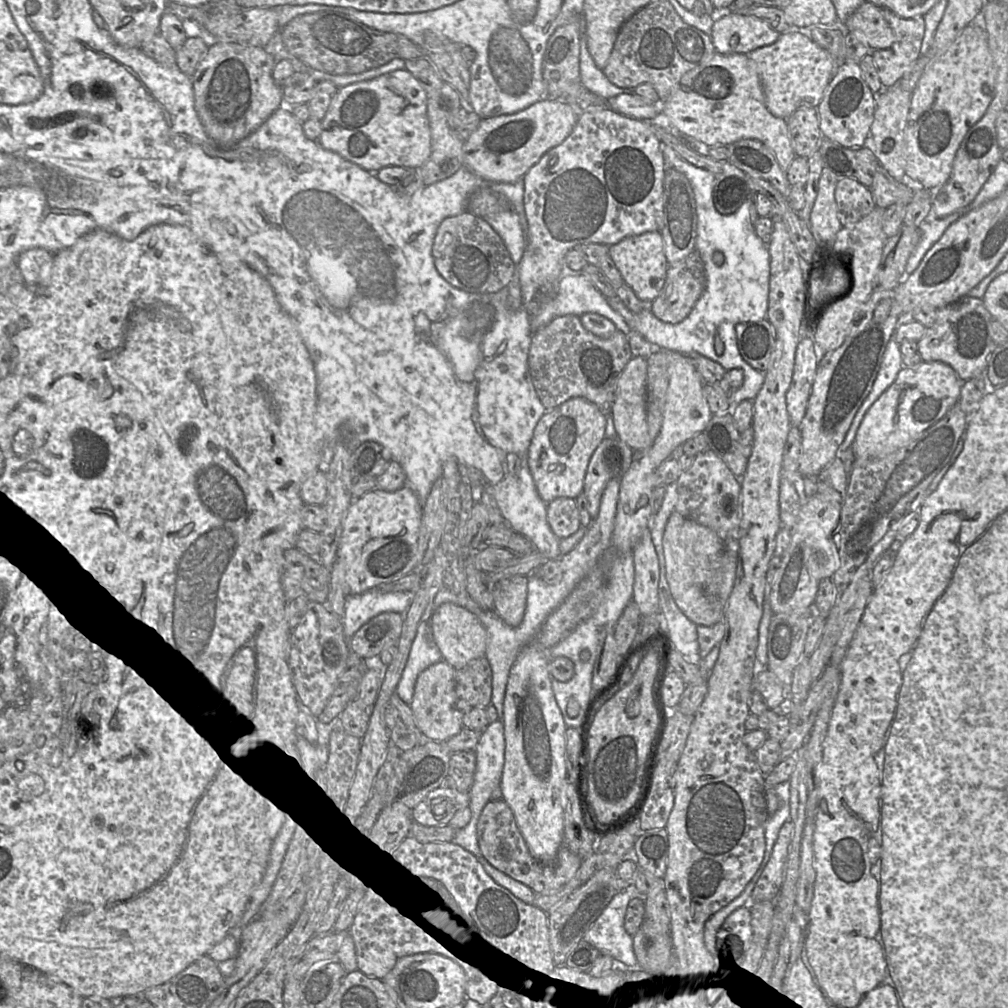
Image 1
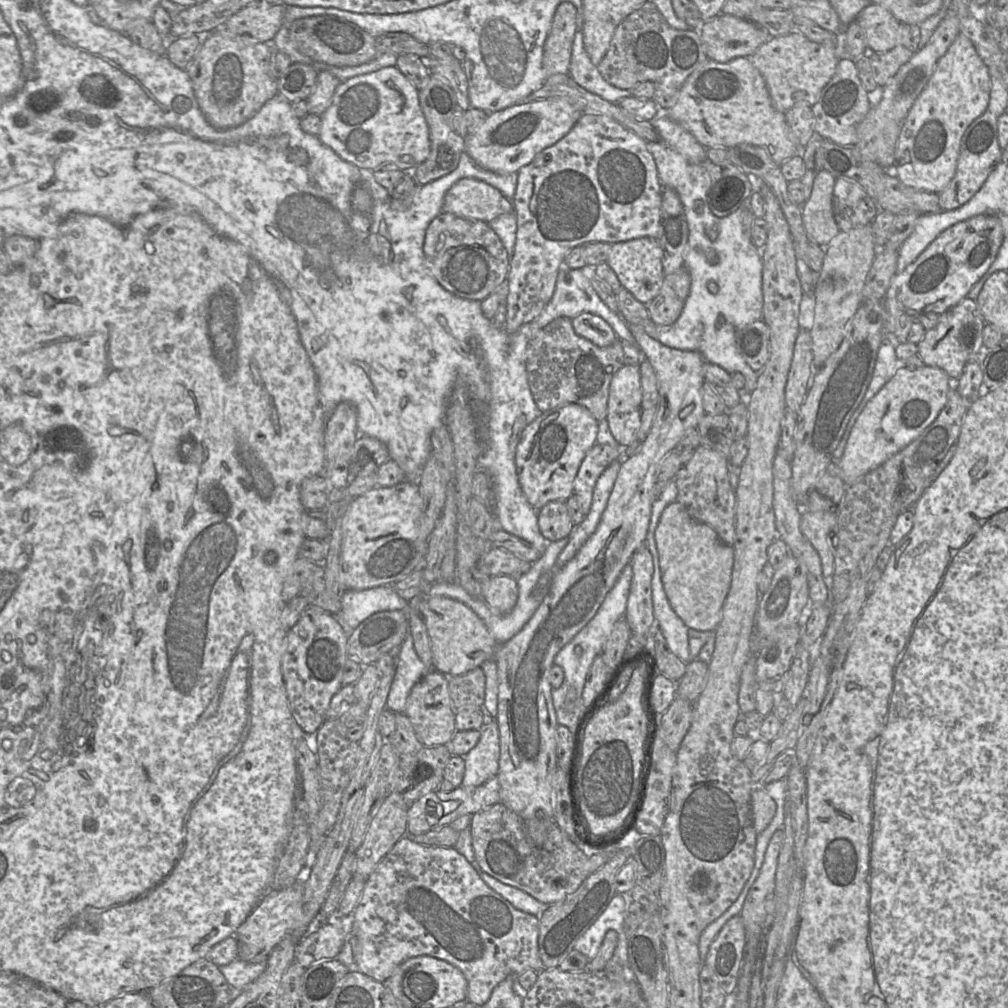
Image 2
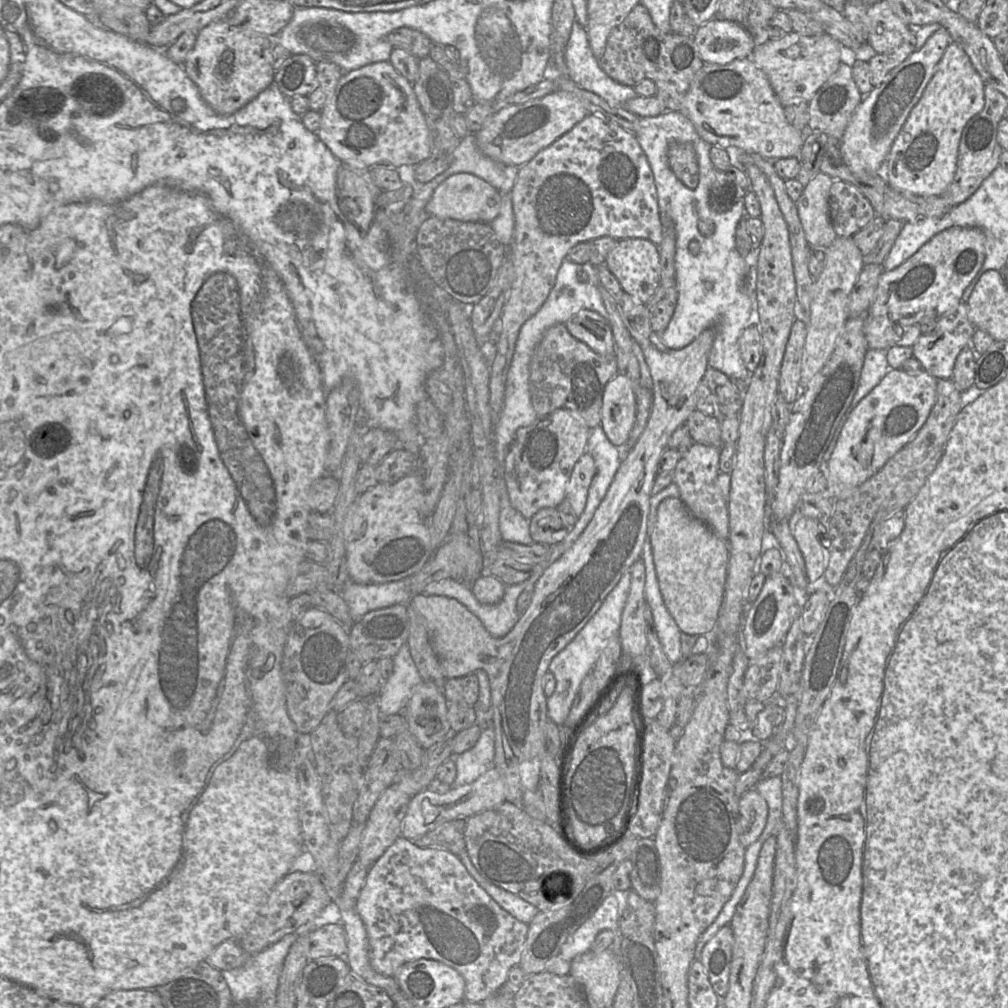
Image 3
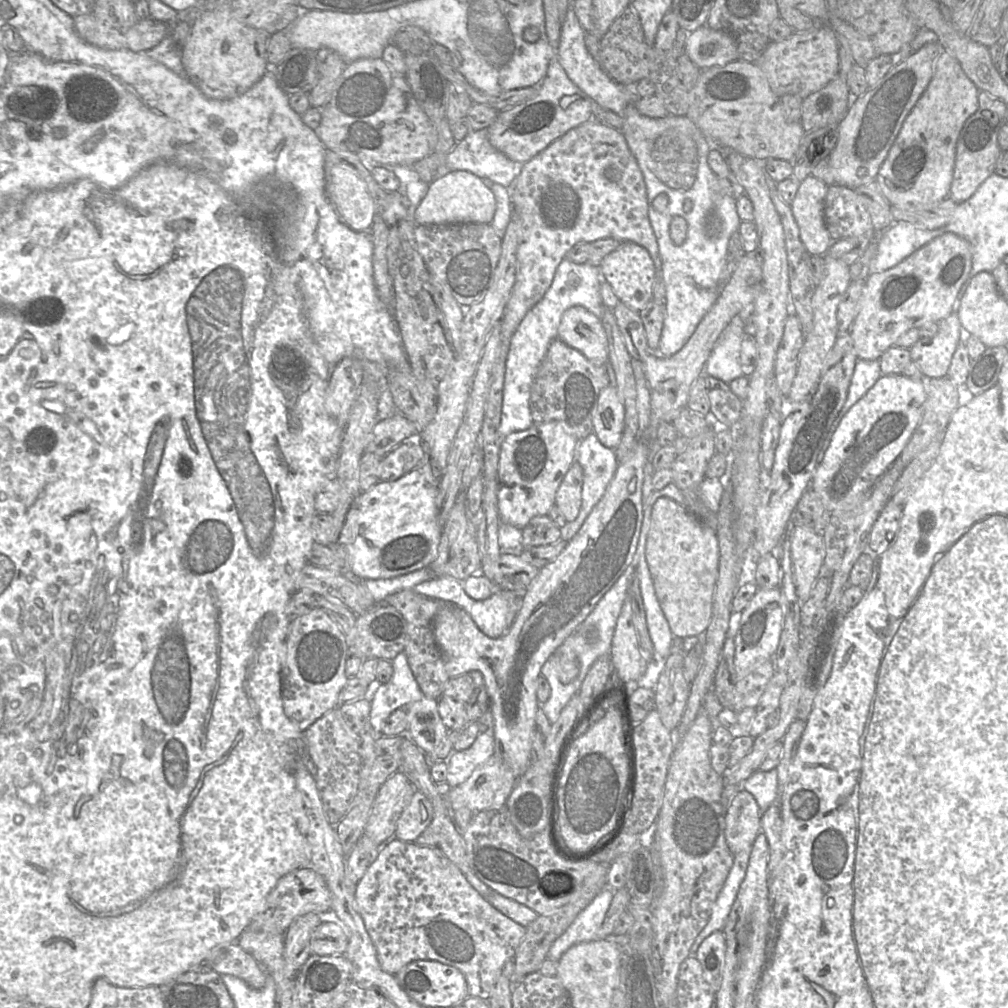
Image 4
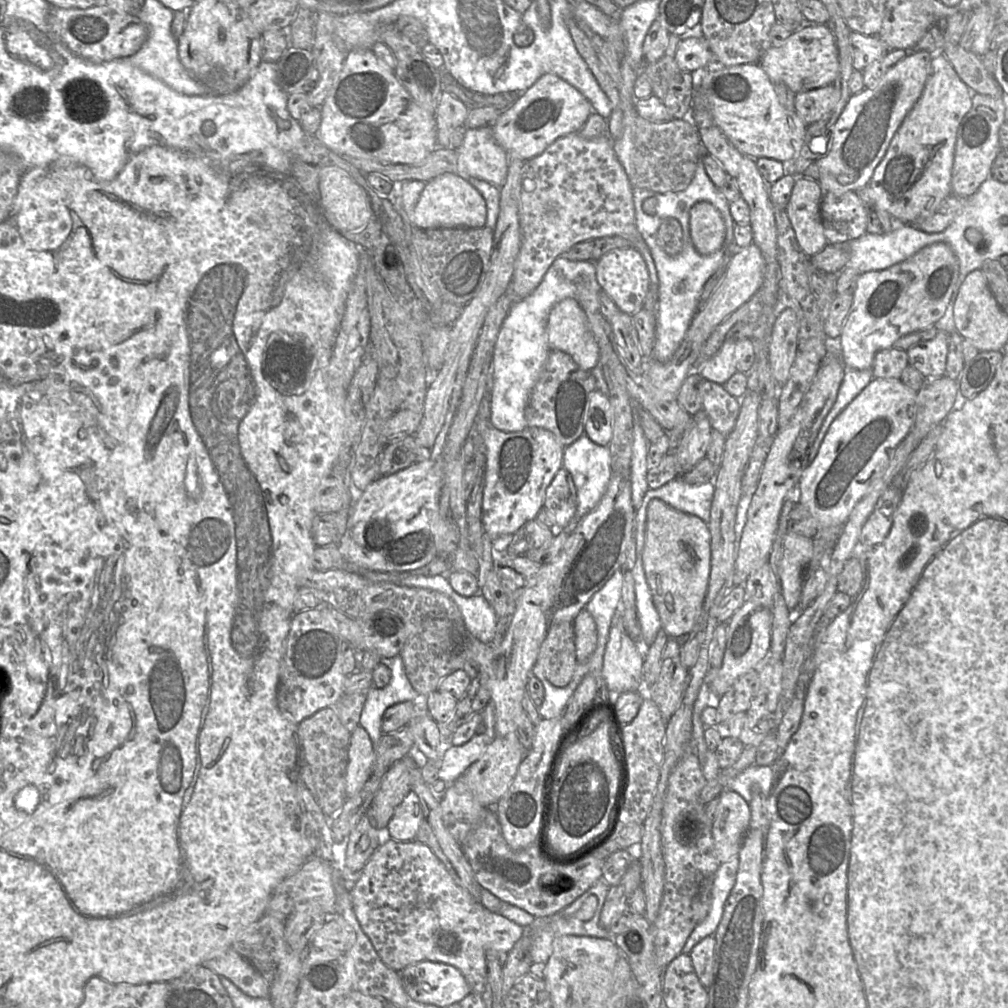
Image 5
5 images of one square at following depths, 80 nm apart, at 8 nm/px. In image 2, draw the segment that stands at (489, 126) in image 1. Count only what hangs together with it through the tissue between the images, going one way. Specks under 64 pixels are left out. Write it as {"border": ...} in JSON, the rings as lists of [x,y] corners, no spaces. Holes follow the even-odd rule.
{"border":[[[562,98],[521,102],[489,113],[484,122],[465,138],[465,151],[480,167],[496,173],[518,173],[542,150],[555,144],[576,124],[583,112]]]}

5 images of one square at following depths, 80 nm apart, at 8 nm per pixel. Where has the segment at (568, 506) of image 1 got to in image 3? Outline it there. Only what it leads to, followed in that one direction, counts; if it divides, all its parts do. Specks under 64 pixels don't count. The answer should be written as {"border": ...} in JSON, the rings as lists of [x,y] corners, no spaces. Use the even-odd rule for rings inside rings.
{"border":[[[543,508],[530,519],[530,535],[534,542],[555,545],[564,540],[567,528],[556,508]]]}

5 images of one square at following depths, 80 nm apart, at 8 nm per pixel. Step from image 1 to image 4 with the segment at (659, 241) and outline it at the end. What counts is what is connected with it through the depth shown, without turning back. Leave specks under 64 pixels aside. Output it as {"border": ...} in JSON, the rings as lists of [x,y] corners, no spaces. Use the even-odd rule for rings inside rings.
{"border":[[[621,242],[617,249],[605,256],[598,268],[601,281],[608,282],[617,298],[629,308],[640,311],[652,299],[656,271],[654,262],[644,247],[634,242]]]}

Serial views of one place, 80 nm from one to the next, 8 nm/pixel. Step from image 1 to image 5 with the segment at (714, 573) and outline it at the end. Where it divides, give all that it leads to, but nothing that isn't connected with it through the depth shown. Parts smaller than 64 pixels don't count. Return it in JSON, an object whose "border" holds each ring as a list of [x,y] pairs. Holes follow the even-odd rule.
{"border":[[[662,500],[651,501],[647,509],[642,561],[662,630],[668,638],[689,635],[697,624],[708,589],[711,568],[708,525]]]}

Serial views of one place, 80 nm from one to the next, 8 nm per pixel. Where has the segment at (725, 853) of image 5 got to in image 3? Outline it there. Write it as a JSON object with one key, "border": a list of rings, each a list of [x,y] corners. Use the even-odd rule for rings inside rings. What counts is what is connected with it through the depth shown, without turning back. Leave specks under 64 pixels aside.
{"border":[[[755,789],[739,797],[738,837],[740,843],[749,847],[762,834],[768,817],[768,805]]]}

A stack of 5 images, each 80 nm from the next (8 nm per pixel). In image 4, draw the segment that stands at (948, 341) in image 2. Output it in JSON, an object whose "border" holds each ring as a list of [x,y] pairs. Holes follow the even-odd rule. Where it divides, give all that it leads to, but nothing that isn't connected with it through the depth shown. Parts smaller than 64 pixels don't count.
{"border":[[[953,312],[938,322],[935,336],[919,338],[913,344],[909,349],[911,361],[919,367],[923,378],[945,378],[959,343],[966,343],[969,336]]]}

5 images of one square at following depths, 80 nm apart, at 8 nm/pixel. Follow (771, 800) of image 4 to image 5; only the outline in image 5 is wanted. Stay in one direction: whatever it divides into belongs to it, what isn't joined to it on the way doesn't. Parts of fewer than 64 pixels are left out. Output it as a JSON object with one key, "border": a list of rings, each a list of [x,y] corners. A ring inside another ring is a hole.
{"border":[[[752,765],[728,782],[724,790],[740,794],[747,802],[753,793],[769,794],[772,787],[773,771],[771,766]]]}

